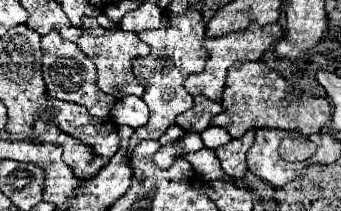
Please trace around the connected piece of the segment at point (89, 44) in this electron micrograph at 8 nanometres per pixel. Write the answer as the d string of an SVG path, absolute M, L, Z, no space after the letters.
M85 19L83 23L83 33L77 41L79 49L89 55L89 59L97 65L97 87L101 91L105 91L107 95L115 97L115 99L123 99L127 95L143 95L143 87L141 83L135 79L133 69L131 69L131 59L133 57L143 57L149 53L149 45L145 45L135 33L127 33L127 31L109 31L99 27L93 19Z

